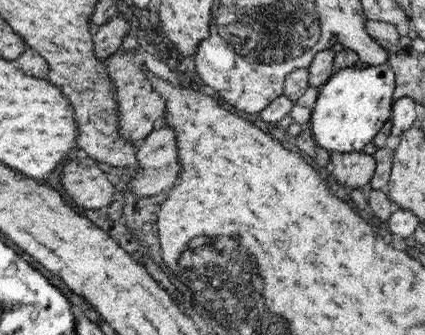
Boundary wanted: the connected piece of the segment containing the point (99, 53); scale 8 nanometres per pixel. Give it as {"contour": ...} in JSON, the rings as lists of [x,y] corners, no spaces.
{"contour":[[[120,16],[110,18],[108,22],[95,28],[92,33],[92,41],[94,42],[94,57],[104,60],[110,54],[120,49],[121,40],[132,32],[129,30],[129,24],[122,20]]]}

